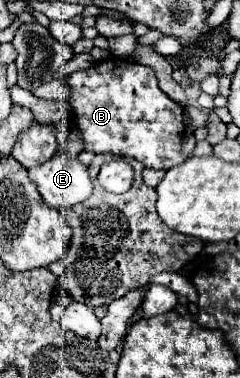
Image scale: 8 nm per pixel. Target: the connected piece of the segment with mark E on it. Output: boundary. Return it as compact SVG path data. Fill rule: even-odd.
M61 151L27 171L37 183L43 201L59 211L85 201L93 191L87 167L79 159L69 159Z

